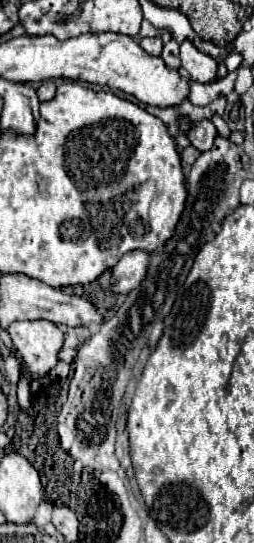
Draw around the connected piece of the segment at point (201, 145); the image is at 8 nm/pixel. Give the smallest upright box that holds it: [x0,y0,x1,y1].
[187,119,217,151]

